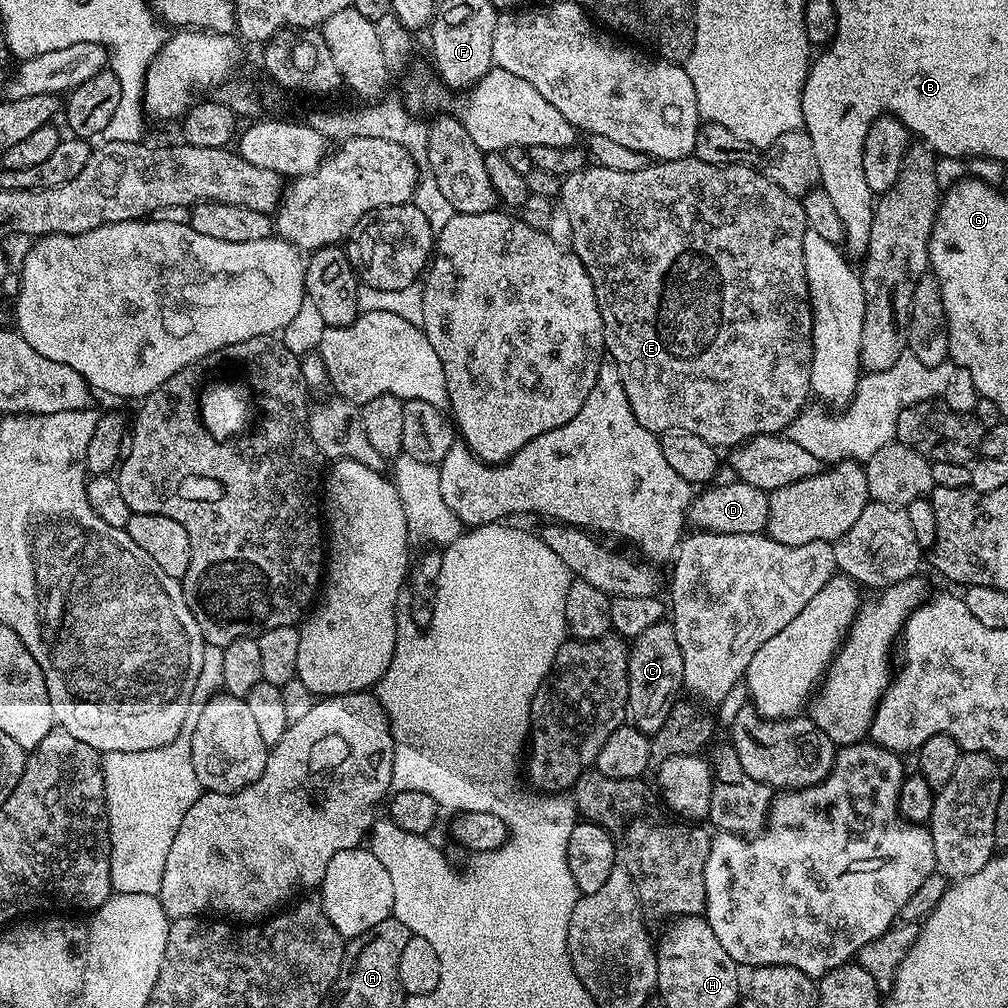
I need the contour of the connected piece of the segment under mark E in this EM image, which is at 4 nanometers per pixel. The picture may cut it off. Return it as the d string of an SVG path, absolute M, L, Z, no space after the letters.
M695 155L684 160L645 164L648 164L645 168L636 168L633 172L624 168L585 166L561 179L558 197L559 207L564 208L570 218L571 251L584 263L590 282L594 282L594 294L602 314L604 346L607 355L618 366L634 418L638 418L646 430L657 434L698 434L698 438L710 442L717 450L739 446L754 436L783 433L792 419L804 411L812 391L812 303L808 301L806 258L802 258L802 242L809 230L803 203L786 194L786 190L763 171L755 172L755 167L746 164L711 164L697 160Z

